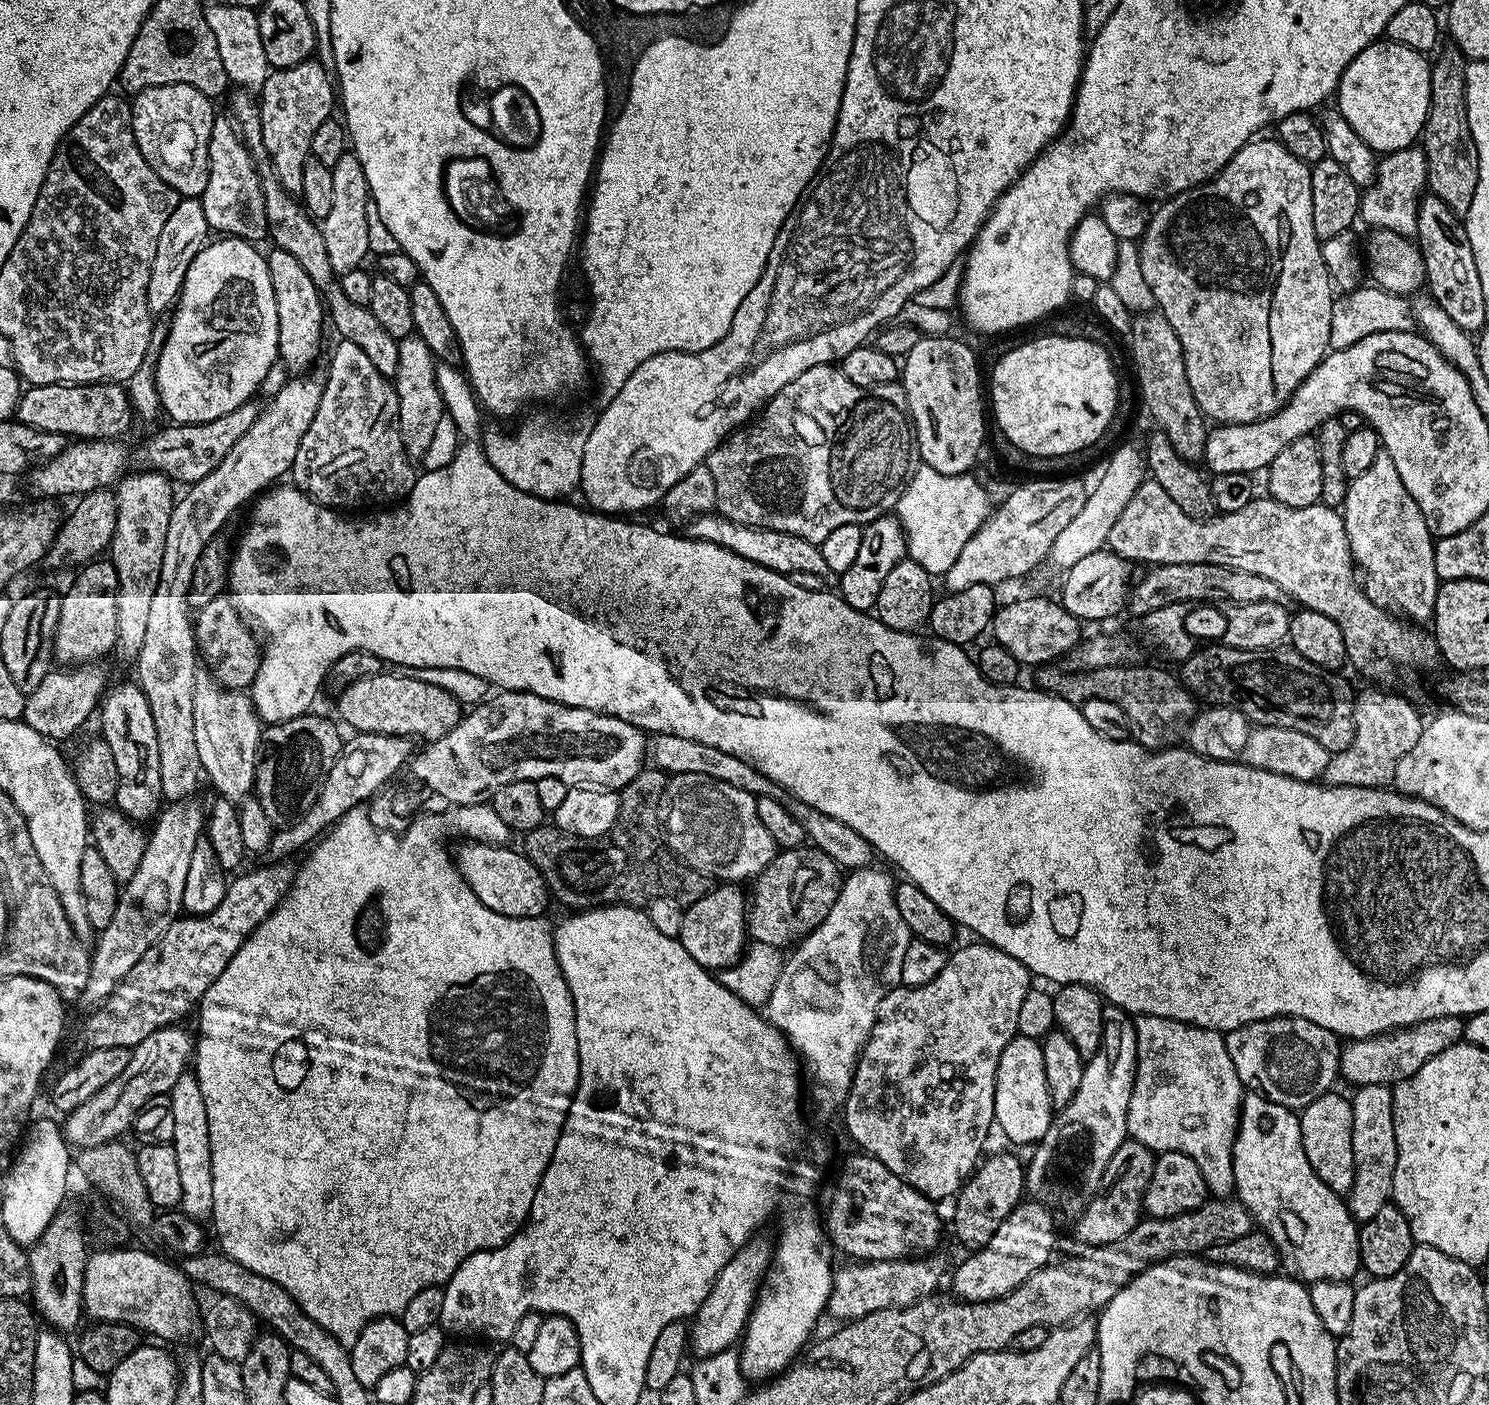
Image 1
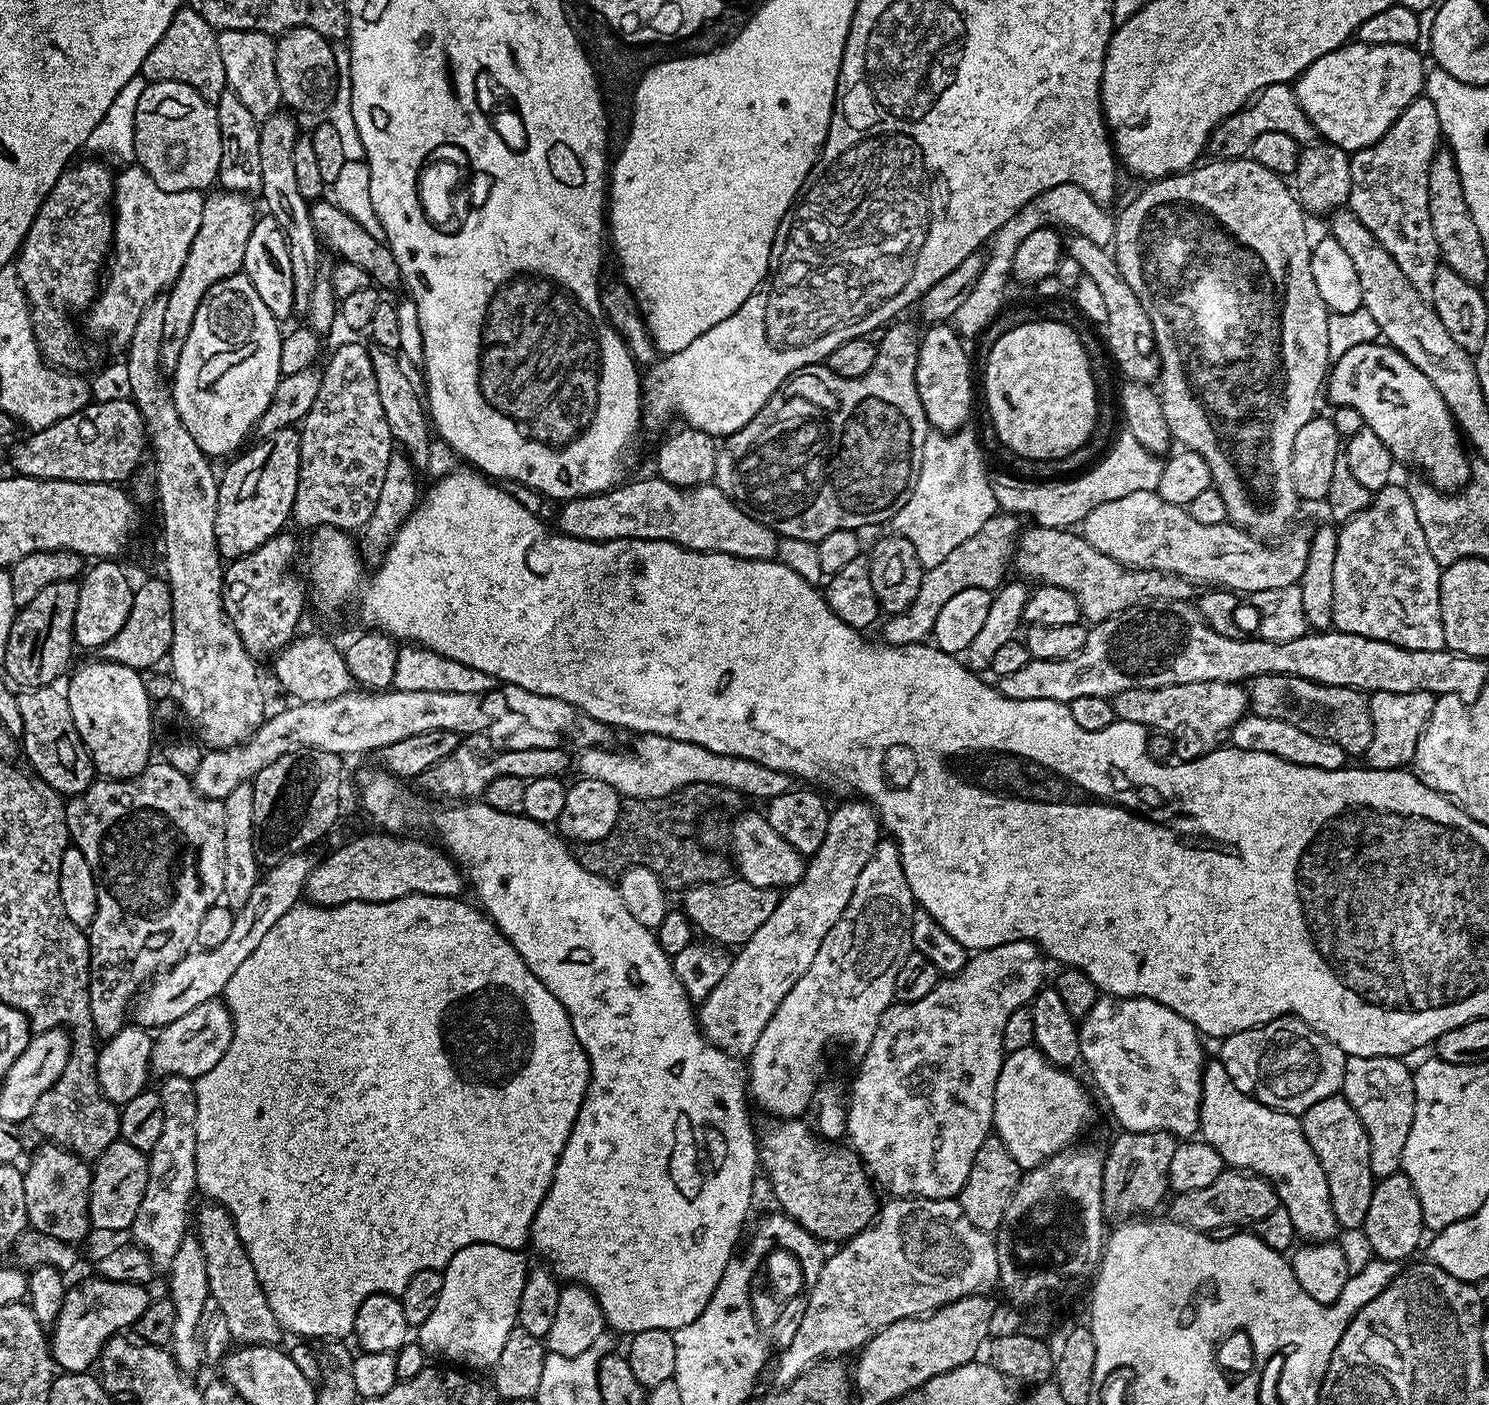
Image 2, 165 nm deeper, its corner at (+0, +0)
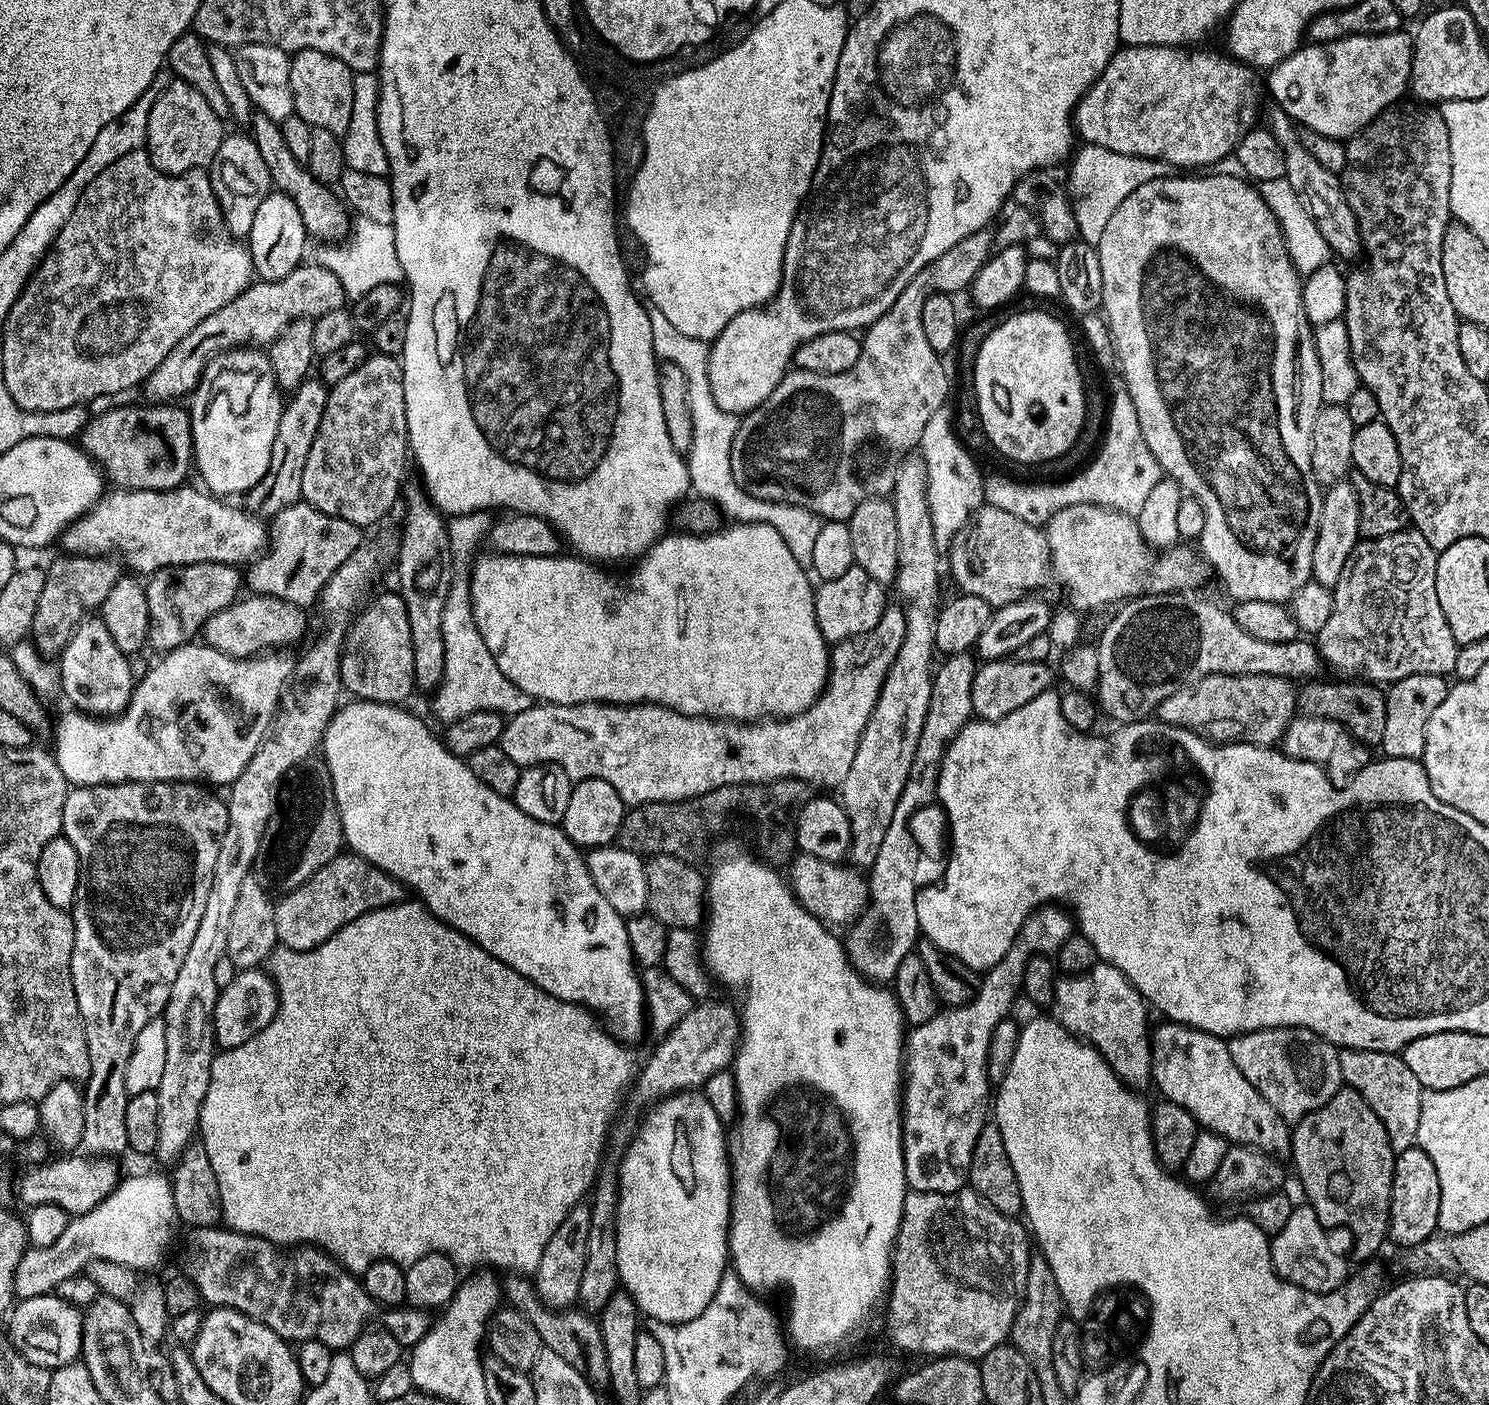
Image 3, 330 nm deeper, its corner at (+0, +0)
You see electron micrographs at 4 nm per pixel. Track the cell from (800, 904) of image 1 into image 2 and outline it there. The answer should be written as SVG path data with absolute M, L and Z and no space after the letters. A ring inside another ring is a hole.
M733 878L725 880L723 884L696 884L687 889L683 896L682 910L699 935L701 932L702 935L709 936L712 939L709 941L720 946L743 946L754 934L754 930L758 930L758 926L762 926L762 922L766 922L766 918L774 914L781 893L775 888L750 886L750 882Z

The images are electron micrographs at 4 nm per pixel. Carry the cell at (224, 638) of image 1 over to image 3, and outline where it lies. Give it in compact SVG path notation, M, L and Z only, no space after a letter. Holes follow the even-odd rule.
M297 502L286 506L277 516L271 517L266 532L266 547L246 568L246 588L257 596L282 598L294 606L308 610L320 598L320 591L330 582L332 575L358 550L366 536L361 525L346 522L330 514L322 514L314 506Z

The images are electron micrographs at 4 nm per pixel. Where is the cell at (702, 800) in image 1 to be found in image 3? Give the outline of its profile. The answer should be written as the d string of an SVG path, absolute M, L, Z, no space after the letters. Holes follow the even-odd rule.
M797 851L786 868L786 876L796 900L807 912L829 926L851 925L868 905L868 882L865 873L852 866L844 867L843 863L826 862L822 858L814 858L814 854Z

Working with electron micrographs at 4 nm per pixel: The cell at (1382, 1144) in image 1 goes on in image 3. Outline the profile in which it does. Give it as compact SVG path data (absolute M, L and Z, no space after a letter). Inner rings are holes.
M1340 1048L1338 1052L1340 1074L1343 1083L1353 1088L1378 1114L1382 1126L1386 1126L1386 1134L1390 1138L1393 1152L1410 1150L1417 1147L1418 1118L1422 1115L1422 1094L1418 1078L1406 1067L1403 1055L1394 1052L1375 1052L1374 1050L1358 1050L1357 1048Z

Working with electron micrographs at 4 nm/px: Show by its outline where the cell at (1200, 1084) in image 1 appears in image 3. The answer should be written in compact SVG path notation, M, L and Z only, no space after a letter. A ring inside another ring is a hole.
M1097 962L1090 971L1077 976L1061 975L1056 981L1056 989L1052 991L1052 1004L1055 1019L1067 1032L1079 1038L1083 1043L1092 1045L1099 1056L1114 1070L1114 1074L1122 1083L1133 1090L1144 1090L1152 1079L1152 1041L1150 1039L1150 1023L1146 1001L1140 991L1129 982L1113 964Z

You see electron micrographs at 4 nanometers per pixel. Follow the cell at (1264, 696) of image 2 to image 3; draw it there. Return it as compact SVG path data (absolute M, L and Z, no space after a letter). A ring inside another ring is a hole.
M1348 678L1331 679L1301 683L1296 693L1297 713L1338 722L1356 739L1357 744L1379 746L1383 727L1386 726L1385 689L1375 682L1353 682Z

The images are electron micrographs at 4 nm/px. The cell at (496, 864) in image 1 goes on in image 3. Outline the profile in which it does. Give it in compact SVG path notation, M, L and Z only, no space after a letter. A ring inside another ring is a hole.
M355 854L335 856L326 866L318 869L302 886L283 893L274 904L276 939L285 948L301 952L317 948L342 926L362 918L364 912L375 908L389 908L405 899L406 889L390 874L378 870L370 861Z

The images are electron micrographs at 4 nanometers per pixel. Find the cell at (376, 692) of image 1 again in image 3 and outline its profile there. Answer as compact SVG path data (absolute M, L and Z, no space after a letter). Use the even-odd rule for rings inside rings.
M248 594L210 617L202 629L202 640L222 654L246 660L250 656L261 655L265 650L287 649L287 644L294 643L307 630L308 615L305 609L294 606L294 602L282 602L282 598L273 596Z

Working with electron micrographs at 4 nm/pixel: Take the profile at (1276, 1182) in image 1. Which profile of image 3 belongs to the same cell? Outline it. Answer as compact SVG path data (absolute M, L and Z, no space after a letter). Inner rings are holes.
M1160 1022L1151 1029L1150 1039L1152 1041L1152 1079L1151 1083L1156 1084L1156 1088L1161 1093L1163 1099L1174 1102L1186 1110L1196 1120L1201 1129L1218 1134L1226 1138L1232 1144L1251 1144L1253 1148L1268 1152L1271 1156L1284 1158L1292 1151L1292 1133L1289 1121L1284 1120L1276 1113L1274 1106L1266 1102L1246 1082L1242 1070L1234 1066L1234 1058L1230 1058L1228 1040L1223 1036L1215 1036L1209 1032L1204 1032L1201 1028L1189 1028L1186 1024L1175 1022Z

